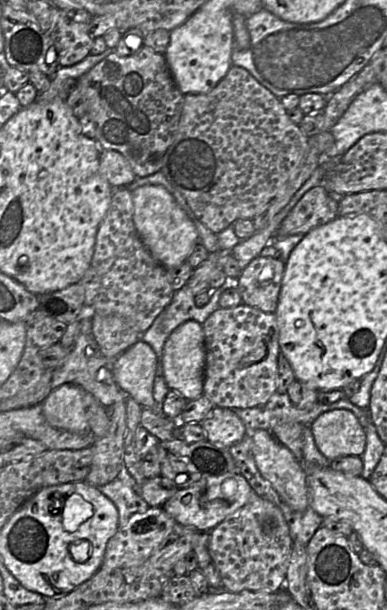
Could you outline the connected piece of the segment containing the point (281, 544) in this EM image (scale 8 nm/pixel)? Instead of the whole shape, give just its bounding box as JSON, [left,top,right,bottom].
[209,493,292,592]

